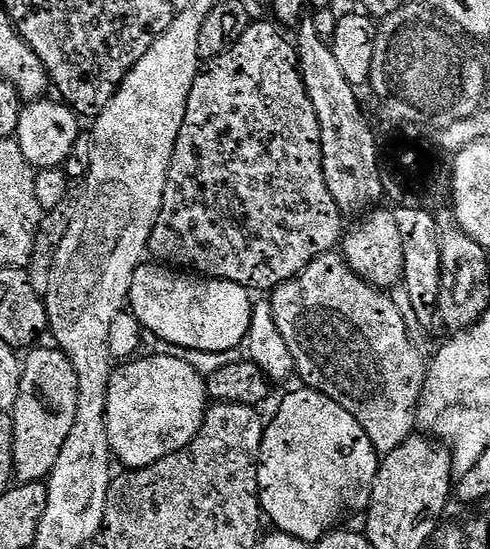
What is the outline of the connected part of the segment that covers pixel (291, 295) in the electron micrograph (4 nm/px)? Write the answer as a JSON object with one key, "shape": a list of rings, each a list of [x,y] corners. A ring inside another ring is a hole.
{"shape":[[[340,253],[319,255],[302,273],[298,273],[290,281],[278,285],[276,290],[271,292],[270,295],[274,324],[277,325],[278,332],[282,335],[283,340],[286,341],[286,345],[289,346],[290,353],[293,355],[295,374],[304,378],[303,386],[322,393],[326,397],[330,397],[330,401],[342,405],[342,409],[346,409],[346,413],[354,416],[358,421],[358,425],[362,425],[362,429],[366,429],[366,437],[370,437],[370,441],[376,446],[381,456],[386,456],[392,450],[397,449],[403,442],[412,437],[417,430],[415,409],[420,404],[424,378],[428,376],[426,359],[420,356],[419,349],[412,344],[412,339],[408,336],[408,323],[404,320],[404,315],[400,312],[399,305],[388,295],[390,294],[387,290],[373,286],[360,275],[356,275],[354,269],[351,268],[343,254]]]}

